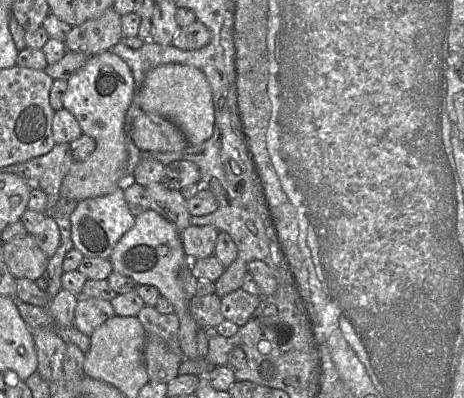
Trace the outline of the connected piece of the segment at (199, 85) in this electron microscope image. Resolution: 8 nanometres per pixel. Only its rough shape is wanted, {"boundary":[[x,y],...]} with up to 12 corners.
{"boundary":[[195,67],[150,70],[144,112],[166,118],[189,146],[213,135],[211,88]]}

